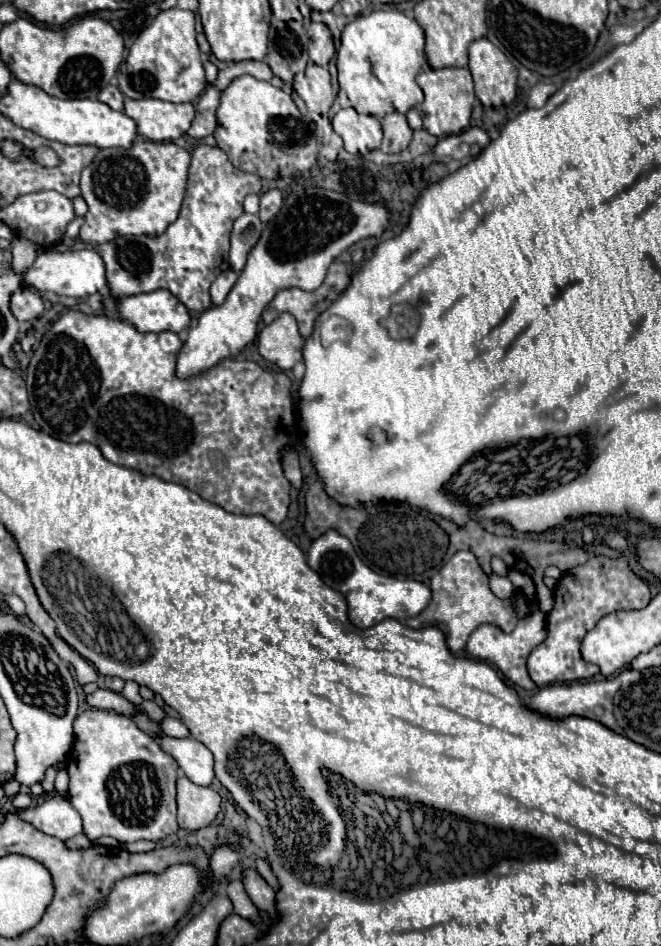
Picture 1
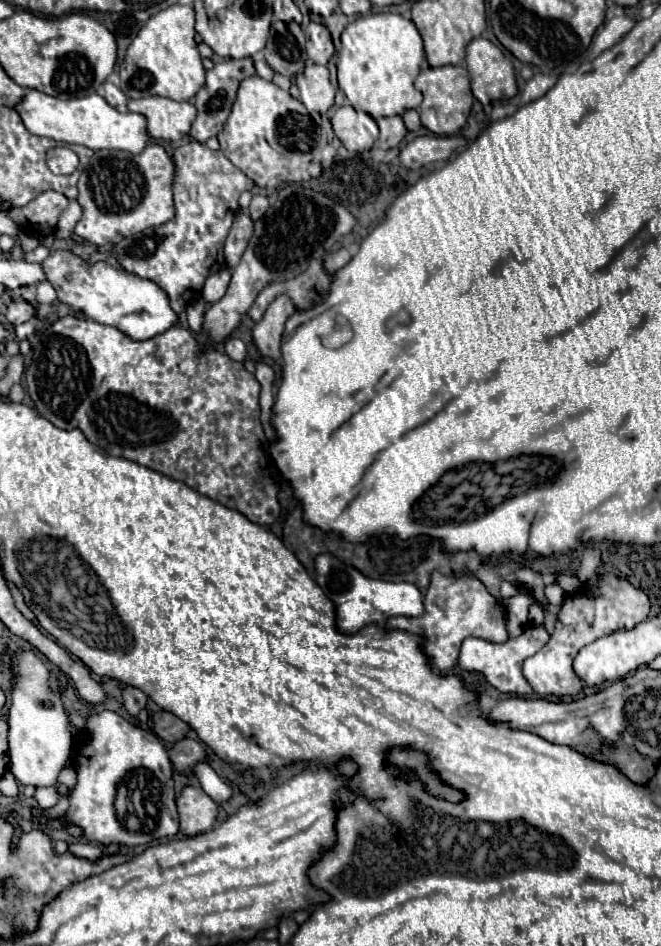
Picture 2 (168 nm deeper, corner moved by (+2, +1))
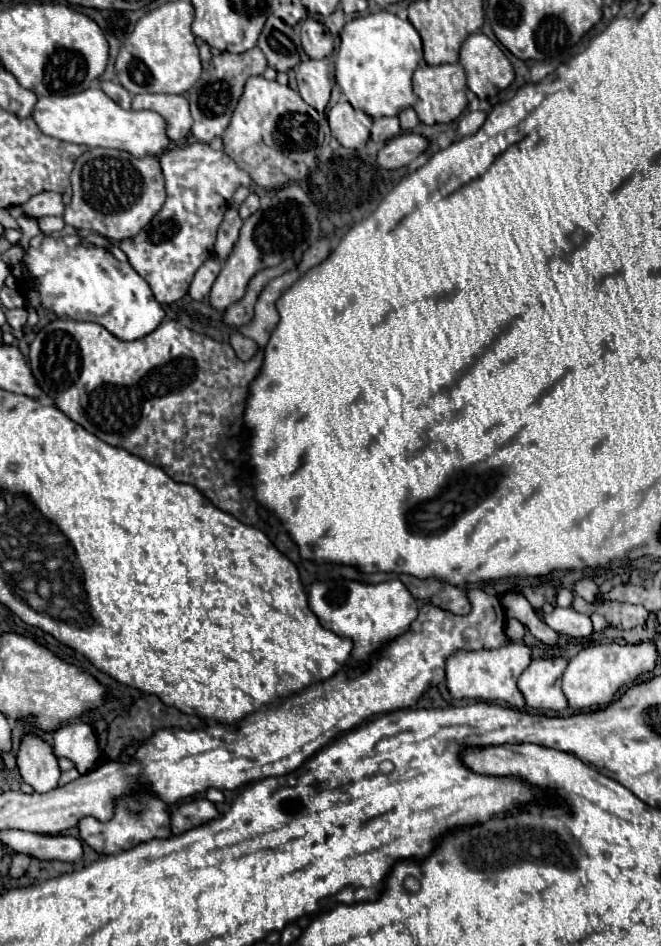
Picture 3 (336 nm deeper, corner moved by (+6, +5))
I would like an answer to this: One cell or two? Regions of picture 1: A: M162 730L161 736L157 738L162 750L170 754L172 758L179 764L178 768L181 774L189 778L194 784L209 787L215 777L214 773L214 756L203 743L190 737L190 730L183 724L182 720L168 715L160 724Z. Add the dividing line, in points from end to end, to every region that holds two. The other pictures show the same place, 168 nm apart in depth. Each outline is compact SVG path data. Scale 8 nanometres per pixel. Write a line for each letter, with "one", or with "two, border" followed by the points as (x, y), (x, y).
A: two, border (161, 735), (166, 734), (177, 738), (189, 737)

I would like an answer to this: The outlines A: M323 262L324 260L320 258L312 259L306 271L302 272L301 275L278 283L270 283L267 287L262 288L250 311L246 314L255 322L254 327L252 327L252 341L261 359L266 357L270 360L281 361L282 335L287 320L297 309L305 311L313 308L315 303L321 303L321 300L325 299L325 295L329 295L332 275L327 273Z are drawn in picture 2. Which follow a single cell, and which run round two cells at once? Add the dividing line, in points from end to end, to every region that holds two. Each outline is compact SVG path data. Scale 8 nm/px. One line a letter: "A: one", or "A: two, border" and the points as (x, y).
A: two, border (297, 308), (285, 294), (281, 294), (264, 310), (261, 318), (255, 323)

